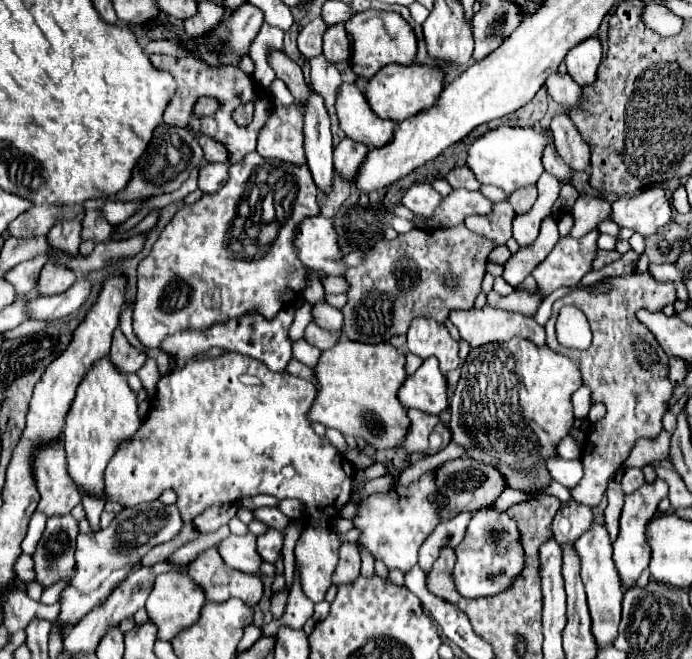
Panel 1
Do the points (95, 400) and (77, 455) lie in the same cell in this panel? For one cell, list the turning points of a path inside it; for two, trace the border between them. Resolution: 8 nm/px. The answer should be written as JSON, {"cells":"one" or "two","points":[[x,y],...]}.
{"cells":"one","points":[[87,425]]}

